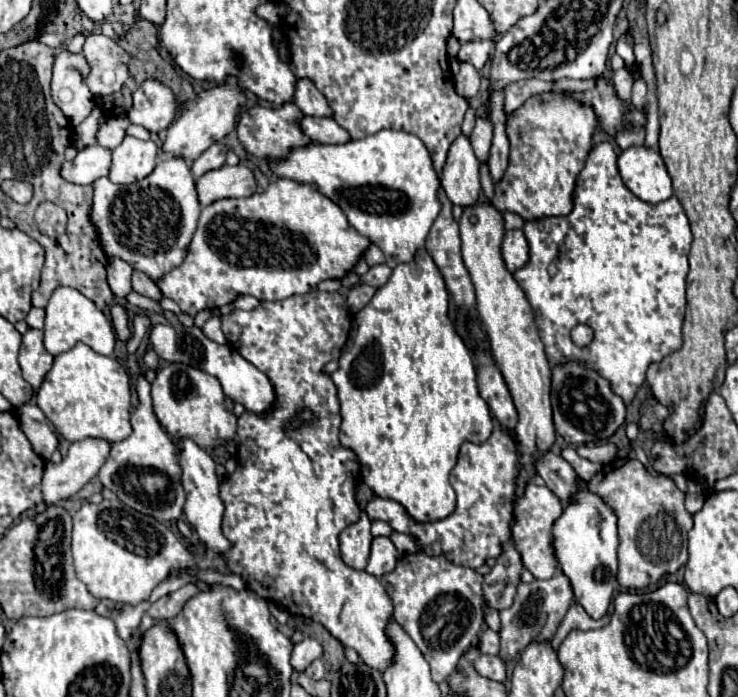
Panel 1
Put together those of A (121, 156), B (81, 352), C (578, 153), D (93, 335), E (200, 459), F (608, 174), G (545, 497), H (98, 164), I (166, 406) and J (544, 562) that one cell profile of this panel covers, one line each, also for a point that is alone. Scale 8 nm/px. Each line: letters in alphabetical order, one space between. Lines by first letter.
A
B
C
D
E
F
G J
H
I

